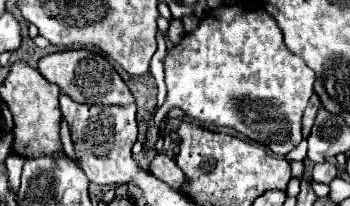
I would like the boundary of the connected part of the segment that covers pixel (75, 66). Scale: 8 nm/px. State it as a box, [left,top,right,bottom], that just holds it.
[38,49,134,105]

